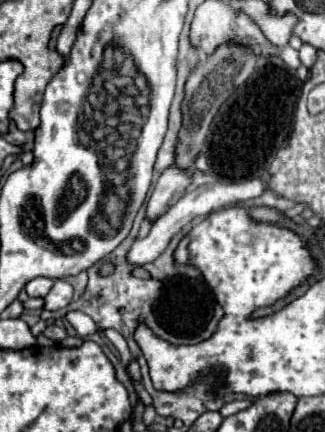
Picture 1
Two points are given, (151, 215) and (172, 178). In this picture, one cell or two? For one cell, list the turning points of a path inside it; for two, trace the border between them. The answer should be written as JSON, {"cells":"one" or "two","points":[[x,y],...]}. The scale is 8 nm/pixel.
{"cells":"one","points":[[163,197]]}

